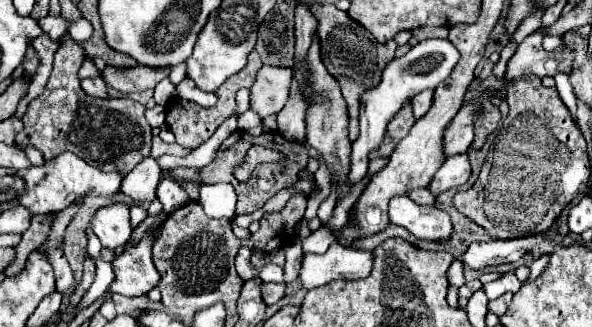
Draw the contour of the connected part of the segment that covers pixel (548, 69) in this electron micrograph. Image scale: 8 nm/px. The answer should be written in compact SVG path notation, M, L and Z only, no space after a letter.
M533 32L517 46L513 58L507 64L507 72L505 72L507 84L511 78L519 78L519 76L527 76L527 74L535 74L535 76L543 78L543 76L555 76L559 72L563 72L563 74L571 72L571 68L573 68L571 48L561 44L561 48L557 48L553 52L545 52L541 48L541 38L543 36L539 32Z

